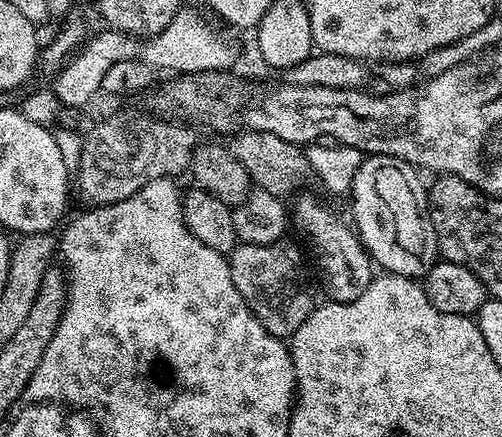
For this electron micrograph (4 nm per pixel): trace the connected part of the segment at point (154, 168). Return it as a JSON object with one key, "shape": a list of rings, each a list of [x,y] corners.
{"shape":[[[118,114],[112,118],[108,118],[105,122],[100,122],[96,127],[93,128],[89,134],[85,133],[83,135],[84,143],[82,144],[81,155],[78,159],[78,164],[74,171],[74,190],[80,193],[80,198],[87,204],[89,207],[94,206],[113,206],[116,202],[121,202],[122,200],[126,200],[130,196],[134,196],[134,192],[138,192],[142,189],[146,184],[150,184],[154,180],[158,180],[159,178],[172,178],[173,176],[177,176],[176,174],[180,174],[189,169],[192,165],[192,153],[194,152],[194,148],[198,145],[198,137],[196,138],[196,134],[191,125],[185,124],[180,120],[173,120],[168,116],[156,116],[160,118],[126,118],[122,114]]]}

